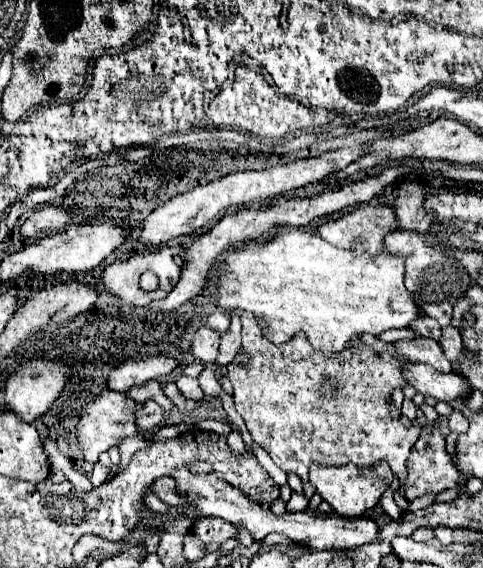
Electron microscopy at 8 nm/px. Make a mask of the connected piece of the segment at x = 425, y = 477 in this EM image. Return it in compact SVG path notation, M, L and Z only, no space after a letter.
M430 424L422 426L420 438L418 438L418 442L414 444L414 448L408 456L406 468L408 468L408 476L406 476L406 484L404 484L404 496L410 502L414 498L424 496L424 494L438 494L446 488L454 488L454 486L466 482L466 478L456 470L452 456L446 452L444 436L440 434L440 430L436 426L430 426Z

